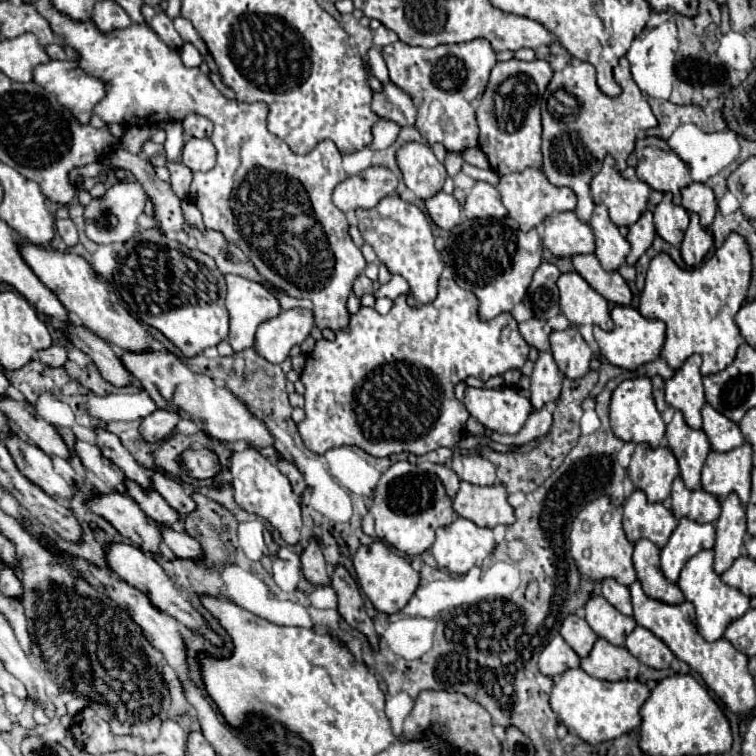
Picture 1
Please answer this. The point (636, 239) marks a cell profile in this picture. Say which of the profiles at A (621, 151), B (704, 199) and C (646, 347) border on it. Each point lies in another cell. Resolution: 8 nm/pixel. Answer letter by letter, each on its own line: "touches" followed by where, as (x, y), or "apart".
A: apart
B: apart
C: apart

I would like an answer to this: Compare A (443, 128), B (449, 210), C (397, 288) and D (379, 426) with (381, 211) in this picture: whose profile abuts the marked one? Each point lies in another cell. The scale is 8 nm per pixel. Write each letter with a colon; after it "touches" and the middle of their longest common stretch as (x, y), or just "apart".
A: apart
B: touches (428, 215)
C: touches (404, 278)
D: touches (435, 296)

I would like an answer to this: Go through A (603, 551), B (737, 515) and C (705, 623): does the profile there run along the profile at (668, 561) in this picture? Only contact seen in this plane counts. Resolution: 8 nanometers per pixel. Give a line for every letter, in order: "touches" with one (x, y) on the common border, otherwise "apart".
A: apart
B: touches (715, 535)
C: touches (690, 558)

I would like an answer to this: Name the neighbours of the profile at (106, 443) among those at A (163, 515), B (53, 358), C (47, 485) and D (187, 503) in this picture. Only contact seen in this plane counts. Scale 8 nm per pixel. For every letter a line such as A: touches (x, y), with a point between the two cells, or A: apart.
A: touches (138, 483)
B: apart
C: apart
D: touches (150, 479)

